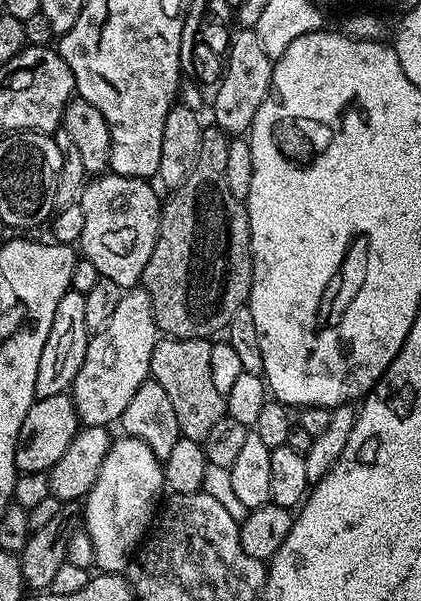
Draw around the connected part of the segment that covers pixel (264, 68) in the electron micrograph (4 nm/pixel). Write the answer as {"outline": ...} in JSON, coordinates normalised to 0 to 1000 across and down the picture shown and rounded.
{"outline":[[[568,45],[546,62],[546,83],[532,100],[527,130],[506,148],[506,205],[556,230],[591,221],[608,196],[608,183],[618,183],[627,163],[641,155],[648,121],[648,105],[627,83],[610,52],[603,47]]]}

